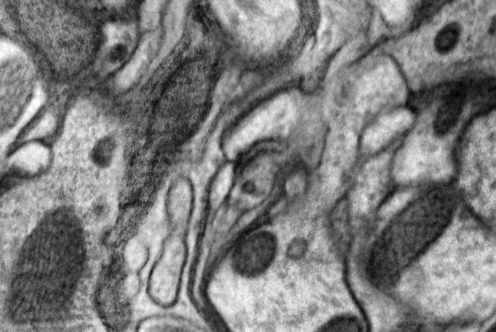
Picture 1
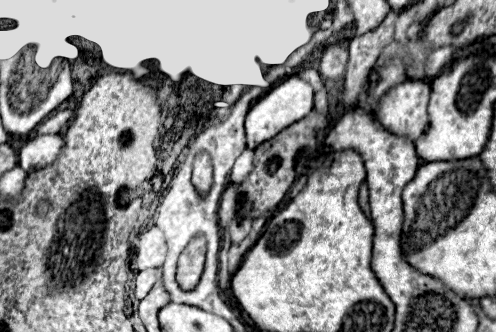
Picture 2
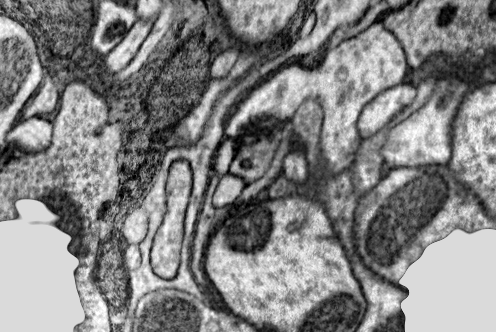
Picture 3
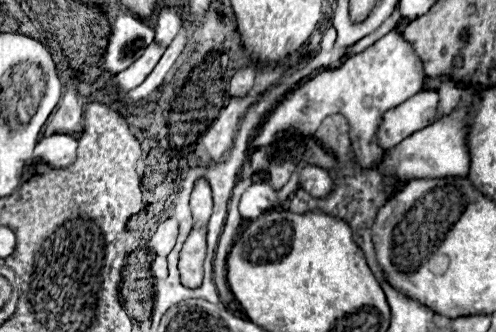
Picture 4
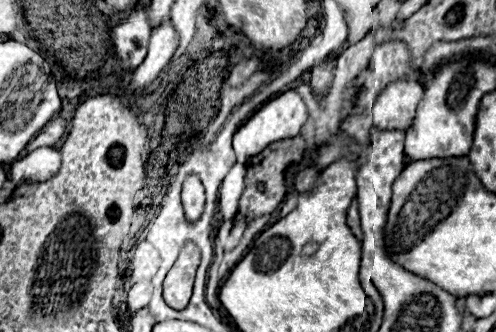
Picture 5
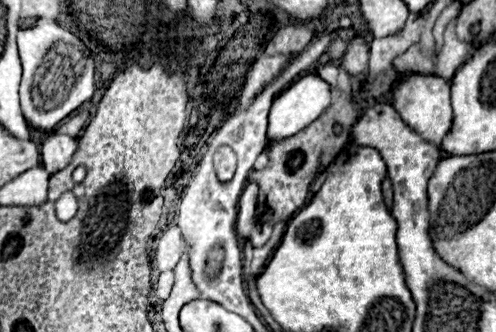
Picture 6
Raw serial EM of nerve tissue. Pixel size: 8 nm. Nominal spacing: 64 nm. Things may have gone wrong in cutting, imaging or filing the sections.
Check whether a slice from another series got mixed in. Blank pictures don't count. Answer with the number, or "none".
none

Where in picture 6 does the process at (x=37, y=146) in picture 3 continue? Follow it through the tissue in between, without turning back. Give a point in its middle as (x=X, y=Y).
(x=58, y=151)

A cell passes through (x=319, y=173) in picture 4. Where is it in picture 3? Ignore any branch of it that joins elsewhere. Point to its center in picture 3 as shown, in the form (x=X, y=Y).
(x=295, y=169)

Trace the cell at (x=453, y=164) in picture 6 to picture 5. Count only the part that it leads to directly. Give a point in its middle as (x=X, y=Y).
(x=468, y=242)

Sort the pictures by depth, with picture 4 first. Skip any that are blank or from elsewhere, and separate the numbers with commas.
4, 3, 1, 5, 2, 6

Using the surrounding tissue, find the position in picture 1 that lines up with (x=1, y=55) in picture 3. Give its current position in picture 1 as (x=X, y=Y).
(x=2, y=79)

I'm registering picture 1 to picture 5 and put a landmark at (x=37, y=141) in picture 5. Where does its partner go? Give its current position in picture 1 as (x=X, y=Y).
(x=26, y=135)

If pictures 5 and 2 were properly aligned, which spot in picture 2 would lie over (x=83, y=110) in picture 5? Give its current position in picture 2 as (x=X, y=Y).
(x=93, y=95)

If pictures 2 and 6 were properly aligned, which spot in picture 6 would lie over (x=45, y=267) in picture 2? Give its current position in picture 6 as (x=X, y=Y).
(x=68, y=267)

